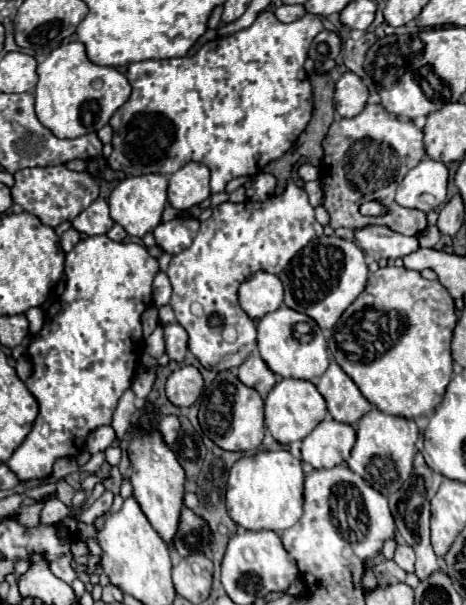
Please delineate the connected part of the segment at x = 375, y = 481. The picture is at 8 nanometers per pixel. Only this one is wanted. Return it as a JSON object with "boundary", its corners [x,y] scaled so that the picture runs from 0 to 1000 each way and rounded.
{"boundary":[[[798,673],[768,702],[764,702],[764,736],[747,759],[747,772],[773,785],[798,808],[815,812],[820,818],[837,818],[863,805],[863,798],[884,782],[884,762],[893,752],[893,729],[897,729],[897,706],[884,693],[828,686],[815,676]]]}

